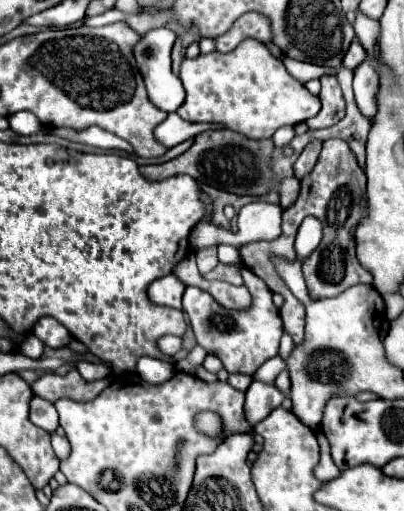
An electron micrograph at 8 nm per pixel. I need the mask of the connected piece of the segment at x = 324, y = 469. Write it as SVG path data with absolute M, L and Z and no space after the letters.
M317 431L315 435L317 435L319 447L321 447L321 461L319 461L319 465L315 467L315 475L317 475L317 479L319 479L319 481L327 483L327 481L331 481L331 479L339 477L339 473L341 473L341 471L337 469L337 465L335 465L335 463L333 463L333 459L331 459L331 451L329 451L329 443L327 443L325 435L323 435L321 431Z

